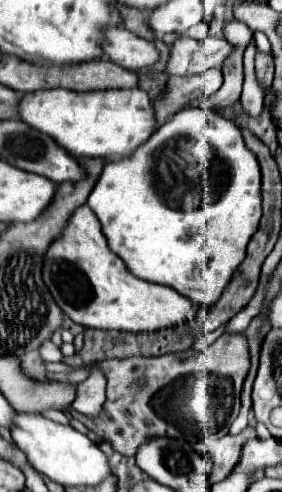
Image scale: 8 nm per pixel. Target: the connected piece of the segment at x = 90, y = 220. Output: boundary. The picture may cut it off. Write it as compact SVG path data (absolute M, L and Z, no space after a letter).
M79 206L73 212L63 238L49 246L43 260L43 280L65 316L83 328L123 332L163 330L163 326L189 322L201 310L173 288L133 276L125 262L111 252L99 218L87 206Z

